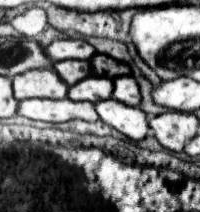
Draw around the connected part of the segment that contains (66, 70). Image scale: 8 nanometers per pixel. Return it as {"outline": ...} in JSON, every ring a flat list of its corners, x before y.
{"outline":[[62,60,62,62,56,62,54,68,68,86,78,84,78,80,92,76,90,60]]}

